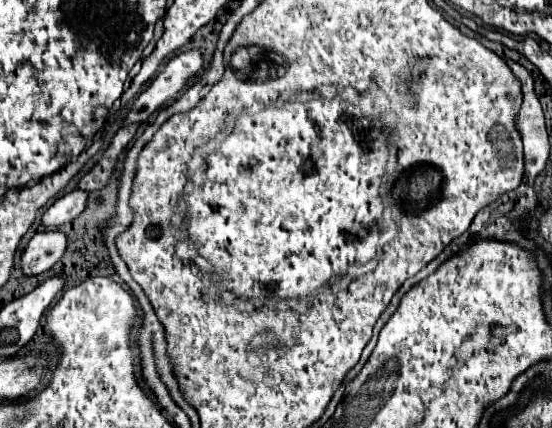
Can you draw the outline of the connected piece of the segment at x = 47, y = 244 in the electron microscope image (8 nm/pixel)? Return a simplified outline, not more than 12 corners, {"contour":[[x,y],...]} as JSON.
{"contour":[[36,233],[22,255],[24,275],[48,271],[64,255],[66,233]]}

